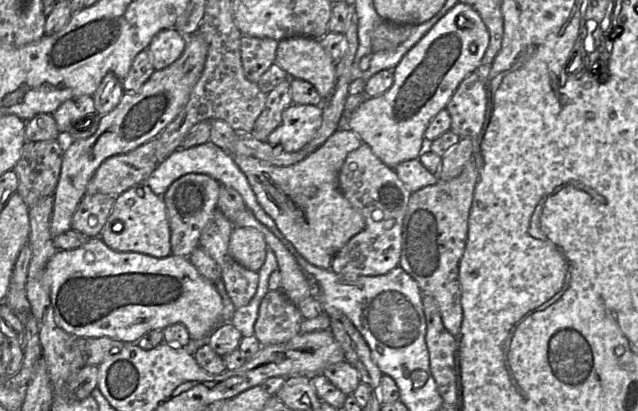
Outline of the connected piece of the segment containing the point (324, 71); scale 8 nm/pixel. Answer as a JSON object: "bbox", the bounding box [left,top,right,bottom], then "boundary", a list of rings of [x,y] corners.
{"bbox":[275,36,336,99],"boundary":[[[295,36],[280,40],[275,63],[290,78],[311,83],[322,99],[330,95],[334,86],[336,63],[324,50],[319,39]]]}

